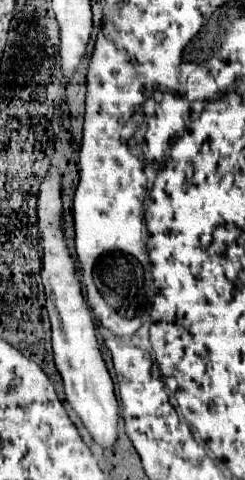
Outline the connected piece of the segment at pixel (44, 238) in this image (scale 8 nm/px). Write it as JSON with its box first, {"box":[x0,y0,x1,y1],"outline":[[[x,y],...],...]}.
{"box":[39,168,119,450],"outline":[[[55,168],[49,170],[49,176],[41,184],[39,192],[39,244],[43,252],[41,278],[47,296],[47,312],[51,320],[51,342],[55,366],[65,384],[65,396],[71,408],[81,418],[85,430],[91,438],[105,450],[115,450],[119,440],[119,404],[113,392],[113,380],[99,352],[95,338],[95,324],[91,312],[81,296],[81,284],[75,276],[75,262],[69,256],[69,250],[61,232],[61,186],[59,174]]]}

